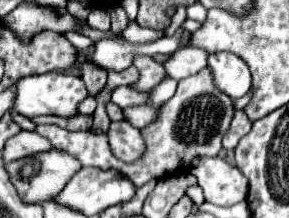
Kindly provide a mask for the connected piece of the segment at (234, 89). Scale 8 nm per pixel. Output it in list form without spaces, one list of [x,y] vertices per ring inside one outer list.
[[[217,52],[209,56],[207,66],[213,76],[213,84],[229,98],[245,96],[251,87],[251,73],[249,67],[241,58],[229,52]]]

